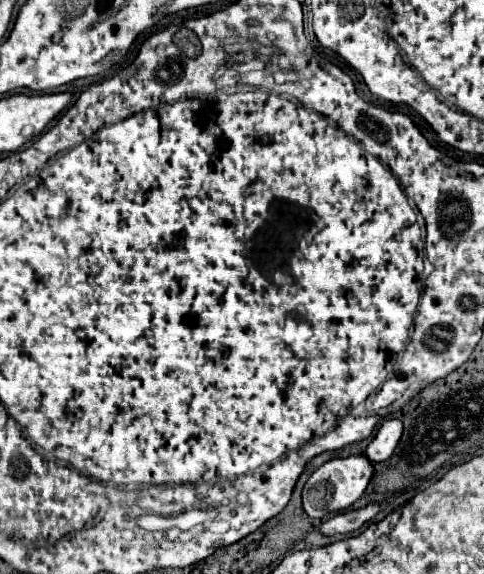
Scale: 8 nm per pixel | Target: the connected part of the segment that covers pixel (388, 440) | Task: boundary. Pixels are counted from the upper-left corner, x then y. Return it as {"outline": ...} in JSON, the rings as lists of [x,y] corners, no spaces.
{"outline":[[[399,419],[383,421],[383,425],[379,427],[375,439],[369,443],[365,455],[367,455],[371,461],[375,461],[375,463],[387,461],[387,459],[393,455],[397,443],[399,443],[399,439],[401,439],[401,435],[403,435],[403,423],[401,423]]]}

